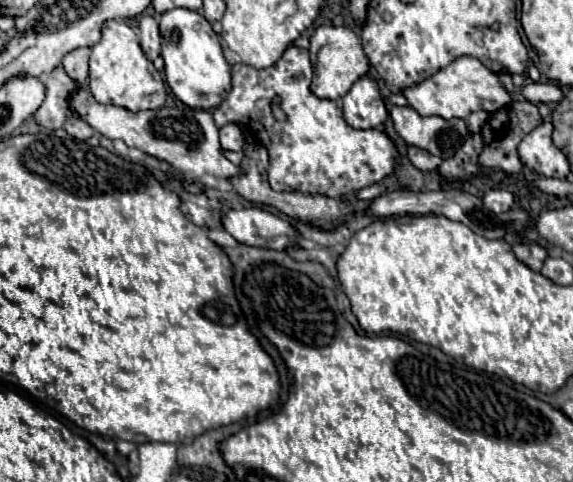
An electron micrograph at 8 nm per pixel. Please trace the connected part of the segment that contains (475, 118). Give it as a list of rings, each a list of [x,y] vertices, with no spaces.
[[[478,111],[478,113],[470,113],[468,119],[466,119],[466,125],[472,133],[480,133],[480,129],[484,127],[484,123],[488,121],[488,113],[486,111]]]

